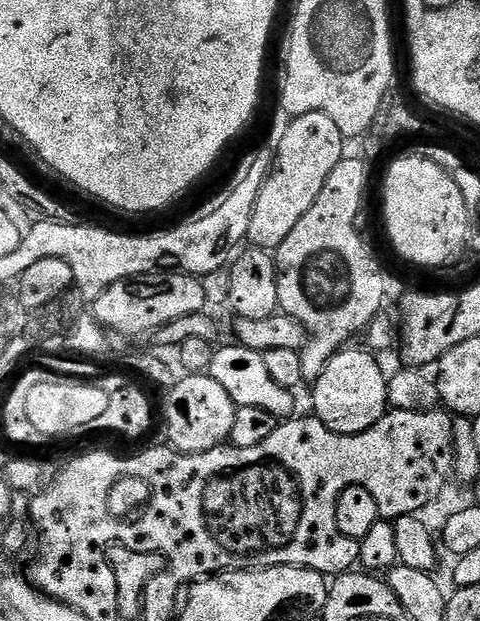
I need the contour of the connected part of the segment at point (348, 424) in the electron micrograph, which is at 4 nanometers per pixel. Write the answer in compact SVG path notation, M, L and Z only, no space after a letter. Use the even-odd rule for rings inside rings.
M344 347L329 359L321 375L313 383L315 394L311 401L315 404L314 416L334 433L363 433L373 427L388 412L387 400L388 374L383 374L374 352Z

